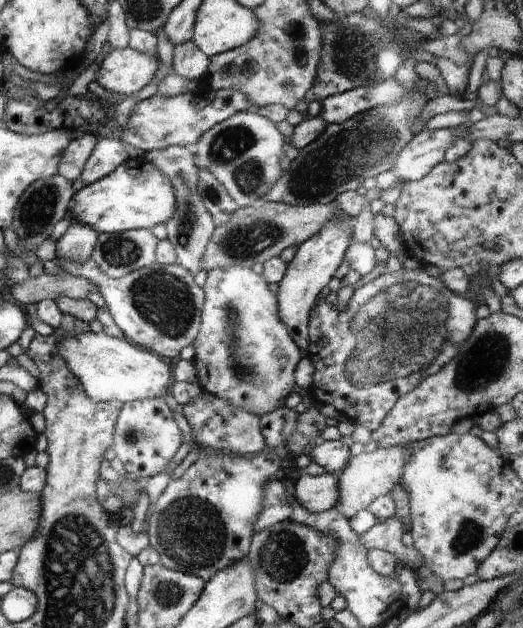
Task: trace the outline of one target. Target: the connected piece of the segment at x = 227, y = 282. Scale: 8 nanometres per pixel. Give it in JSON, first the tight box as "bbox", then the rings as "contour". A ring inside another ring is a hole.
{"bbox":[192,265,303,418],"contour":[[[241,265],[211,269],[207,273],[207,280],[202,289],[204,303],[200,330],[192,342],[195,348],[192,362],[198,374],[198,383],[203,392],[222,398],[236,409],[245,409],[261,418],[266,412],[277,407],[279,399],[285,400],[294,392],[295,368],[303,357],[301,348],[296,345],[278,319],[274,293],[267,287],[263,276],[255,273],[253,269]]]}

